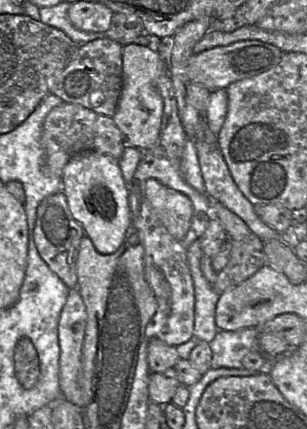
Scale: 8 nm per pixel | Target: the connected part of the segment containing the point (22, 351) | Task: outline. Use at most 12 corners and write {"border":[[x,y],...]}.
{"border":[[28,337],[14,348],[14,373],[24,389],[40,377],[38,353]]}

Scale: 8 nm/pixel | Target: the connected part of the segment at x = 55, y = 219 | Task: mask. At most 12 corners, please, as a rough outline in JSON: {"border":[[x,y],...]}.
{"border":[[63,191],[38,205],[34,241],[48,267],[77,288],[83,227]]}

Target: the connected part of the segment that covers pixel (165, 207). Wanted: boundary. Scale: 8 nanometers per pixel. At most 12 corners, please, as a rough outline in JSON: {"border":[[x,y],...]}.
{"border":[[155,178],[145,195],[167,231],[182,241],[191,201]]}

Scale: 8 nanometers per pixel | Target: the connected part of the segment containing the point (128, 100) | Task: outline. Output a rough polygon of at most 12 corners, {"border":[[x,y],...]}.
{"border":[[122,46],[122,90],[112,118],[126,145],[158,143],[164,102],[156,49]]}

